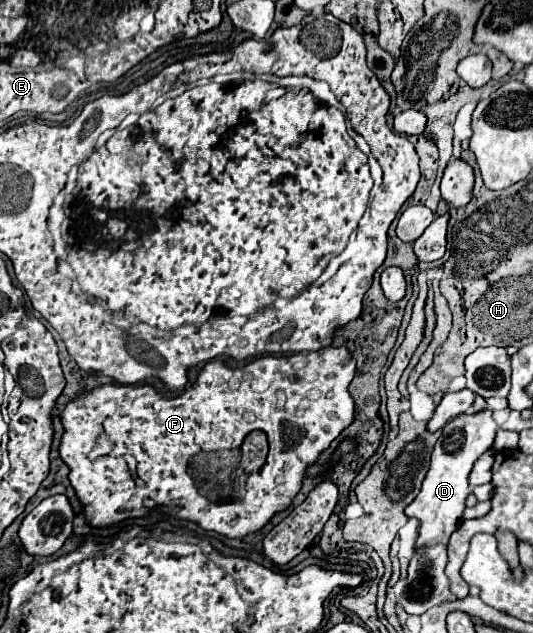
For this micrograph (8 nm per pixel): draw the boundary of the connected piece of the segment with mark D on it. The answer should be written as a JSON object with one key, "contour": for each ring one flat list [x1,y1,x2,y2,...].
{"contour":[[489,408,475,414,459,414,443,426,441,438,433,448,429,470,421,484,421,490,417,498,405,508,405,514,409,518,417,518,421,524,419,538,417,538,419,548,433,546,437,542,443,542,443,544,449,542,449,536,453,534,453,530,457,530,459,520,463,520,465,498,469,494,467,476,475,460,487,450,494,449,495,434,497,434,497,422,493,420,493,412]]}

